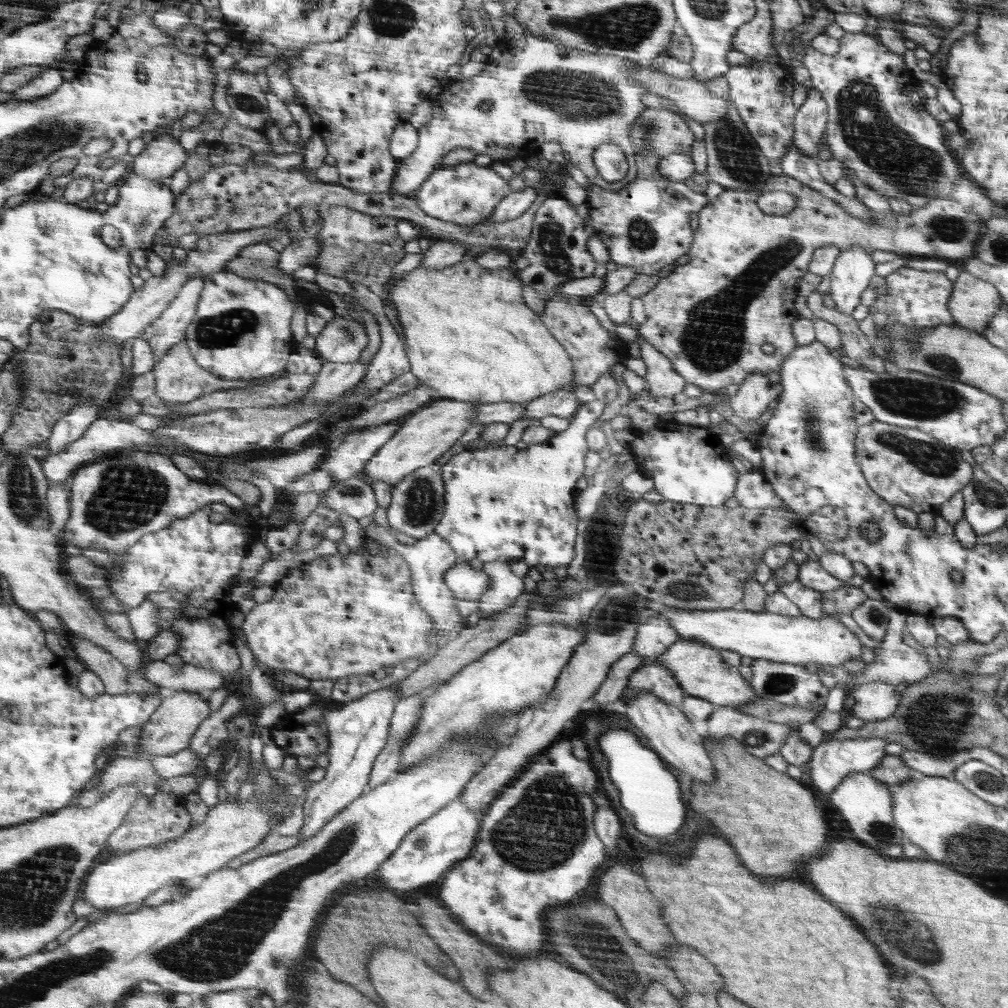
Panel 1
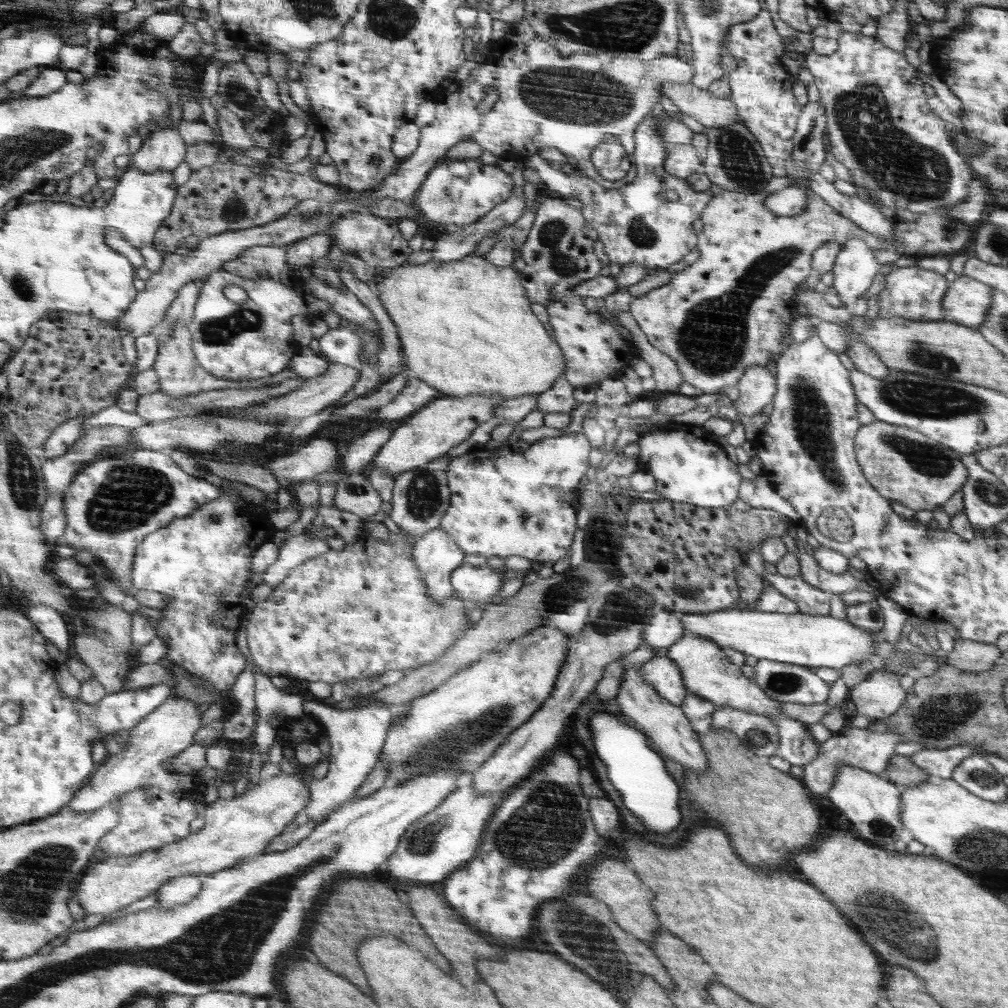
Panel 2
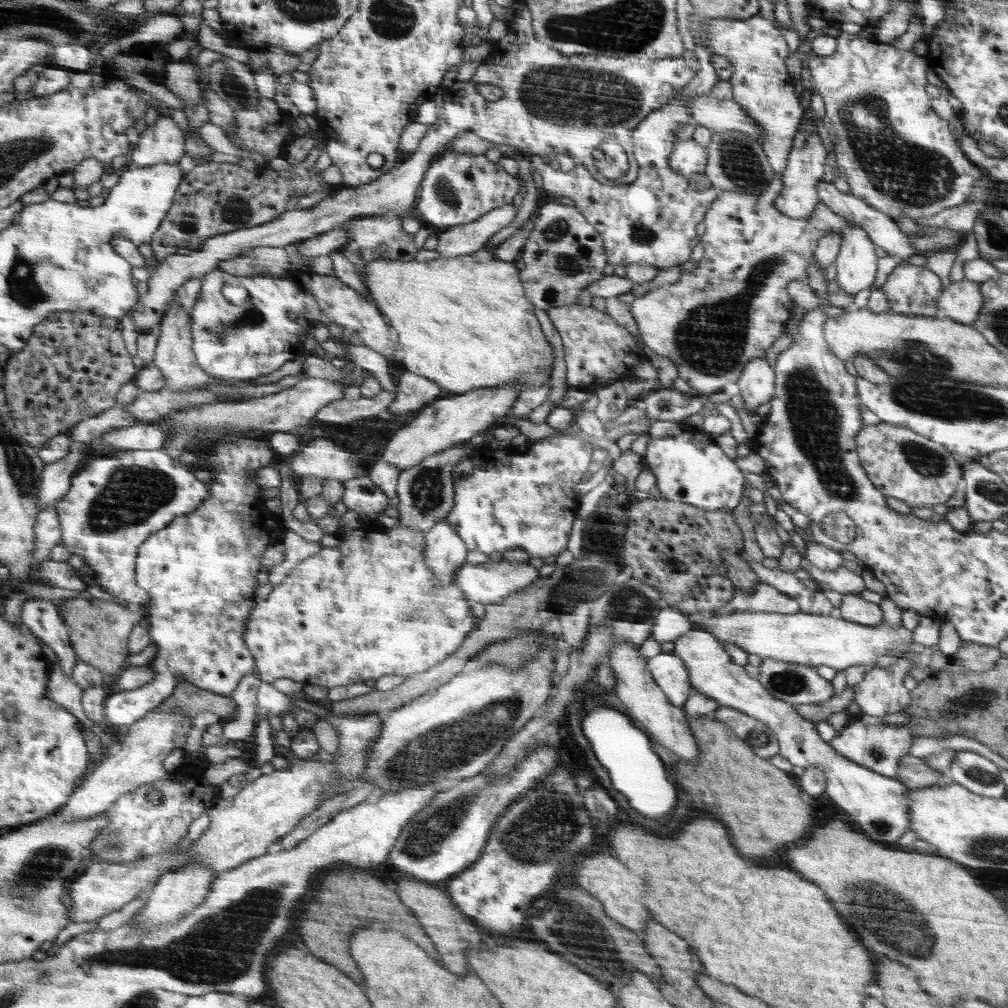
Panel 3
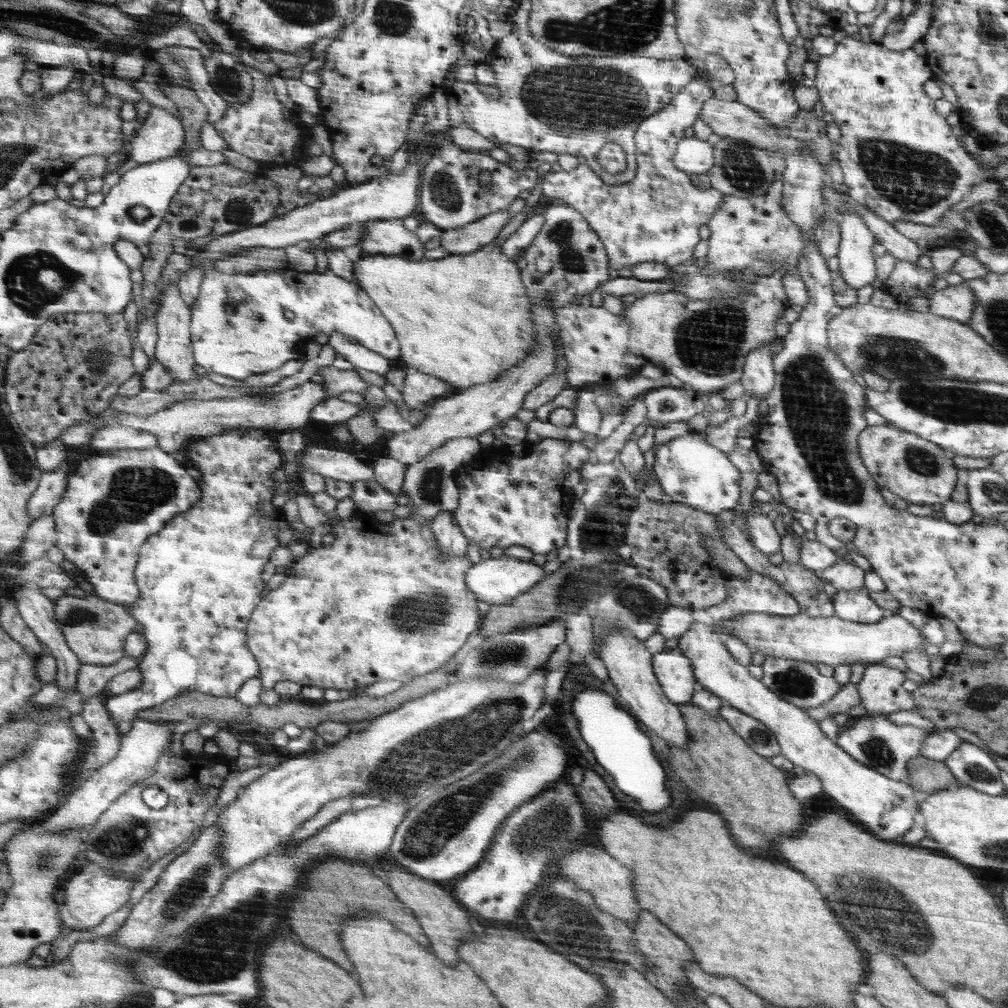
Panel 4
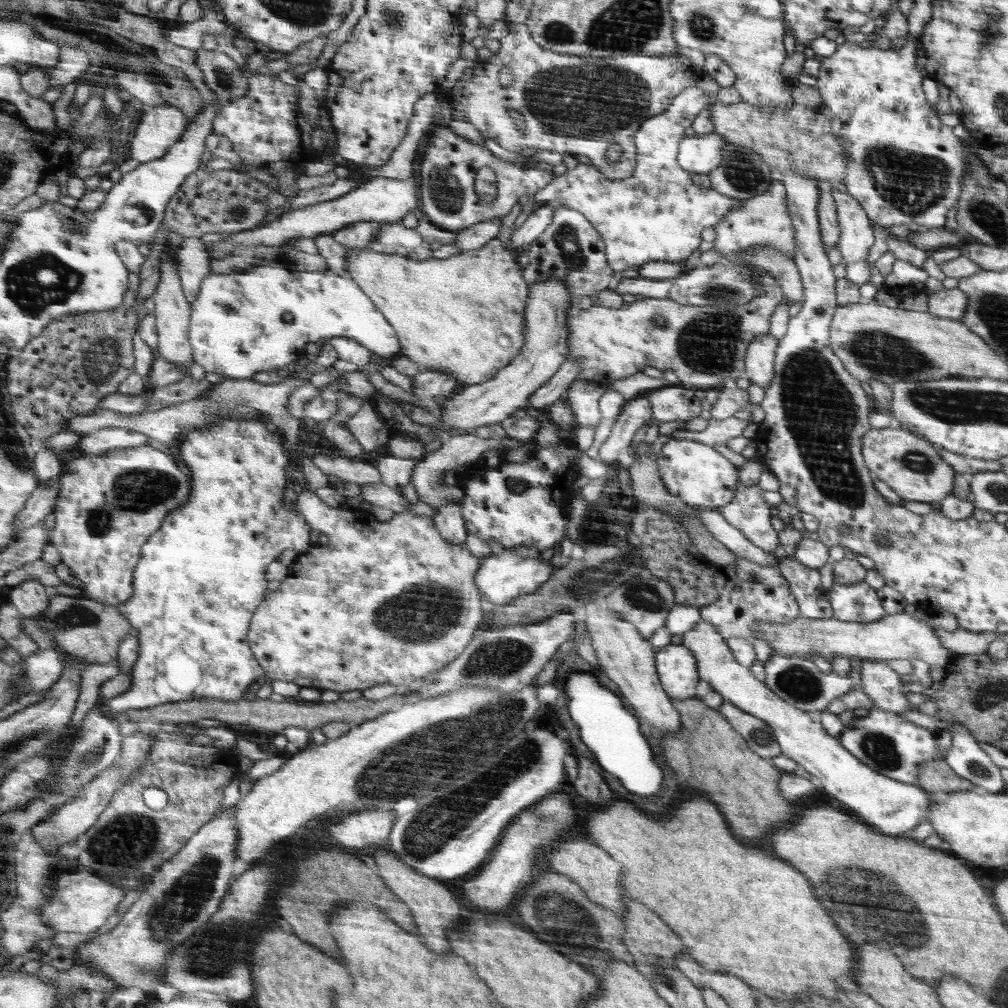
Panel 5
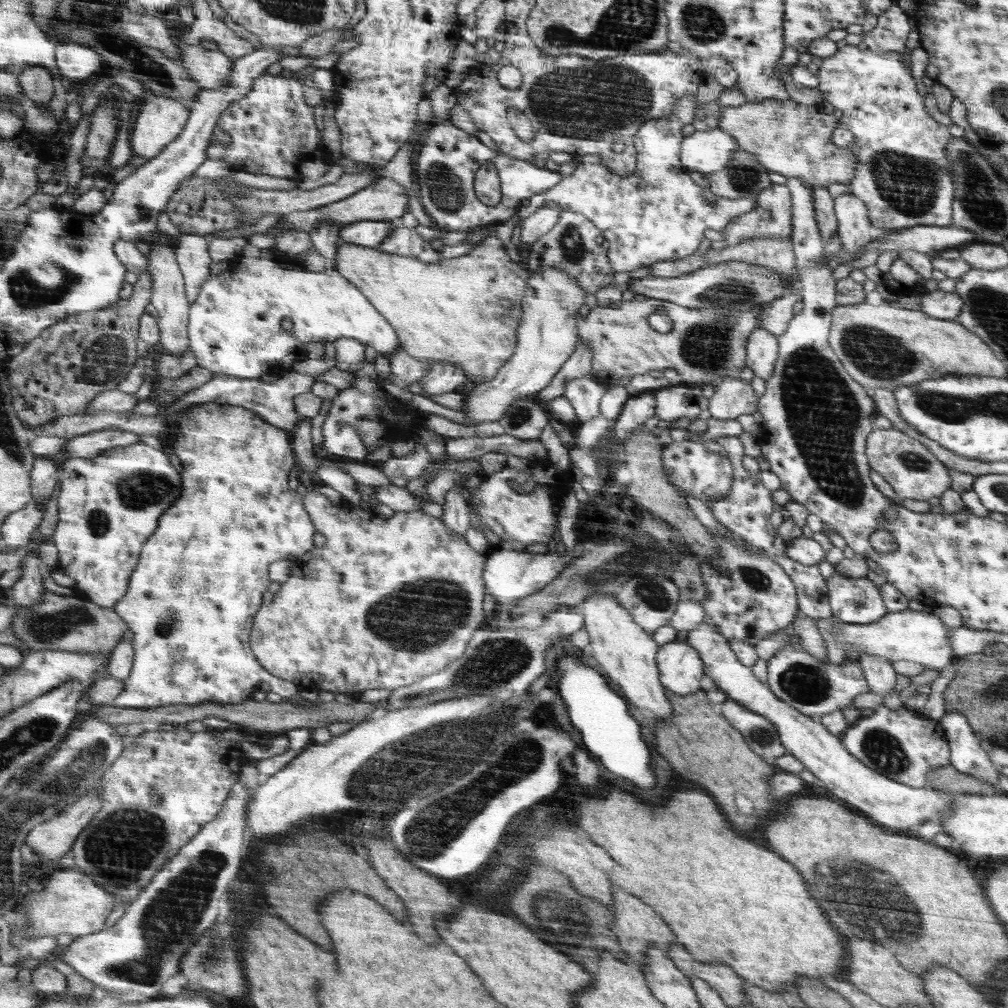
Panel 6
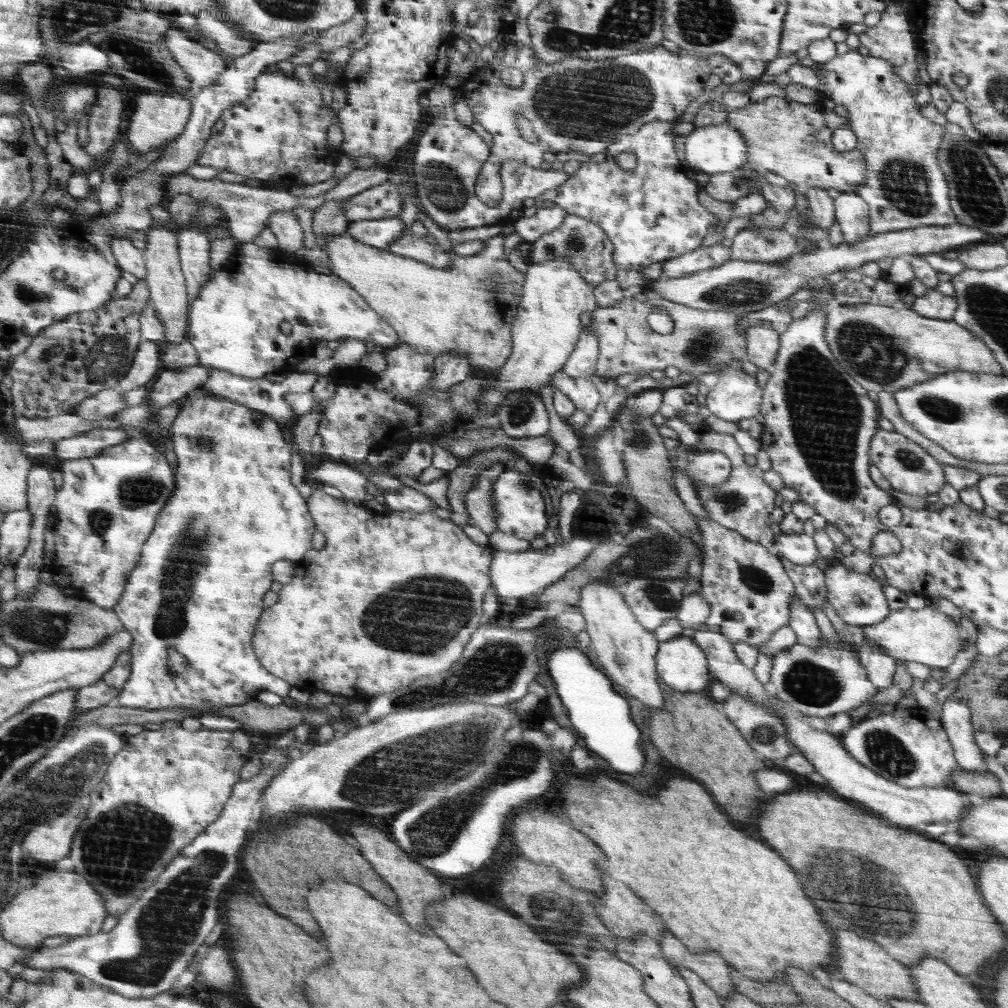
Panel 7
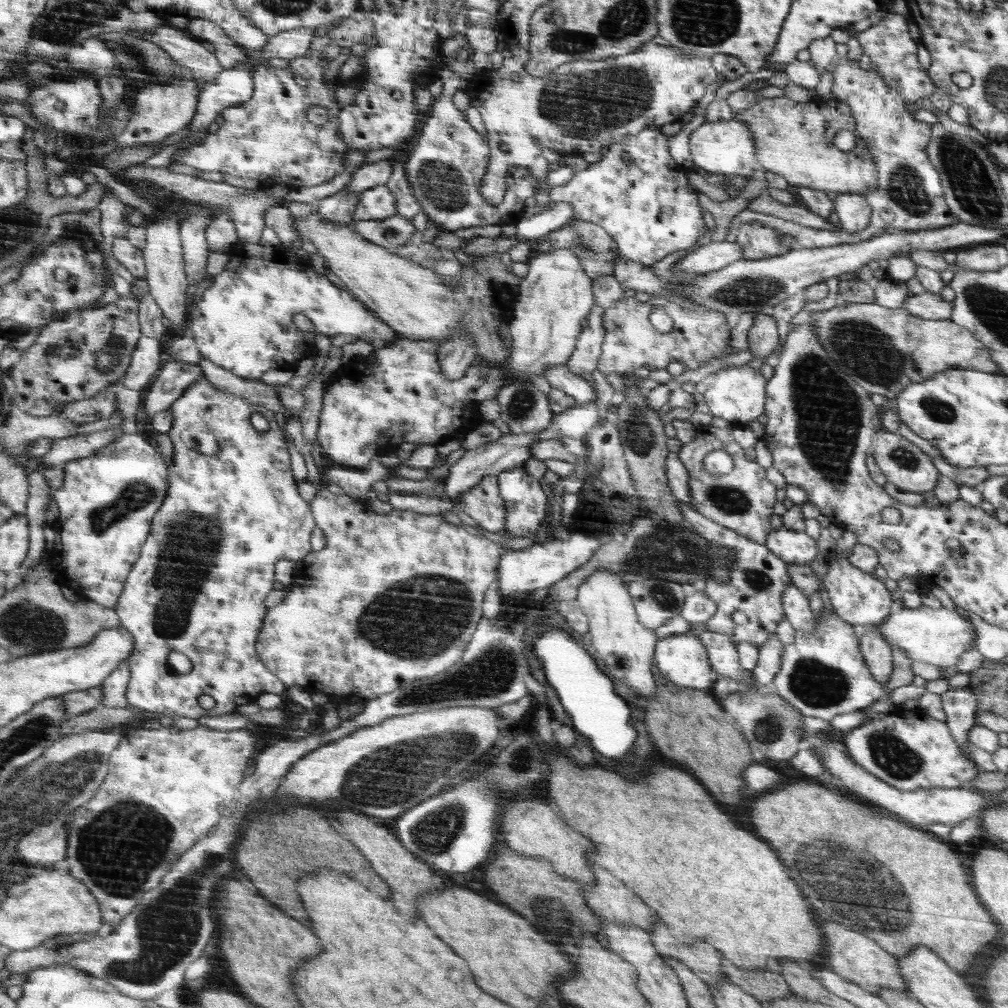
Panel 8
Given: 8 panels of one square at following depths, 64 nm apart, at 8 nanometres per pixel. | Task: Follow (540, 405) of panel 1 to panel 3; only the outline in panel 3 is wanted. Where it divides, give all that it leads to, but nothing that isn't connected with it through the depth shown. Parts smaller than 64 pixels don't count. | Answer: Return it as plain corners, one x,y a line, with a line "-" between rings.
535,307
534,314
536,315
536,319
538,319
538,323
540,323
540,328
542,329
542,333
544,333
544,337
546,337
546,341
553,345
554,354
556,355
556,364
553,366
553,376
550,380
553,383
552,389
550,389
550,393
546,397
546,404
552,404
552,408
555,409
559,406
562,407
562,403
560,402
564,400
569,387
566,380
567,370
564,360
564,348
561,336
552,324
547,311

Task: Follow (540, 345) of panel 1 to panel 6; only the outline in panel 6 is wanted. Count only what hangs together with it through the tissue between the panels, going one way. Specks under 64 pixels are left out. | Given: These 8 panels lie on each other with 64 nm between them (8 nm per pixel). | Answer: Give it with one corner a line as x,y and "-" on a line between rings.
488,236
469,254
459,258
441,259
438,263
424,263
420,259
388,254
377,248
341,242
336,250
336,268
368,299
396,328
400,348
414,358
444,362
466,370
469,383
485,383
497,376
501,366
517,350
517,330
524,316
524,298
528,288
529,271
515,264
506,253
502,240

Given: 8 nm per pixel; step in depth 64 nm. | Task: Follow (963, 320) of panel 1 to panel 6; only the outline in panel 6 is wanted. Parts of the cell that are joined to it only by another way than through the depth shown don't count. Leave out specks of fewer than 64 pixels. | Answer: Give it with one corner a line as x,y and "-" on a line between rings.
941,289
922,294
921,311
934,318
954,321
962,310
962,297

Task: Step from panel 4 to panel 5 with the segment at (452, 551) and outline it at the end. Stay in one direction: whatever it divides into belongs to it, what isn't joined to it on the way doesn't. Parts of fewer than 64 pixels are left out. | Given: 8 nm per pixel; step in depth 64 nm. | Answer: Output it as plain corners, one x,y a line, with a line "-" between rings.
458,502
458,504
448,504
439,508
432,520
446,542
454,546
465,546
470,535
464,517
462,504

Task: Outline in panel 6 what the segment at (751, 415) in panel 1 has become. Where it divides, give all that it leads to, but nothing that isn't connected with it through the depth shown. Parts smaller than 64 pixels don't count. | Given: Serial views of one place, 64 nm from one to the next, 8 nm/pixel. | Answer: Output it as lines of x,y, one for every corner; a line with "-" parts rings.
762,328
754,330
748,340
748,356
745,365
756,378
768,380
772,376
777,359
779,338

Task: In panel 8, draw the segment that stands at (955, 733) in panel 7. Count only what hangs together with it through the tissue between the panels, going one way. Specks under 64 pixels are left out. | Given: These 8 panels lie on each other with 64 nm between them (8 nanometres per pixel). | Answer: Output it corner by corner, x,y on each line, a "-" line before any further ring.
970,688
948,690
941,694
941,703
946,716
946,726
949,727
954,740
961,747
962,754
974,763
968,752
968,734
970,728
975,725
976,696
970,692

